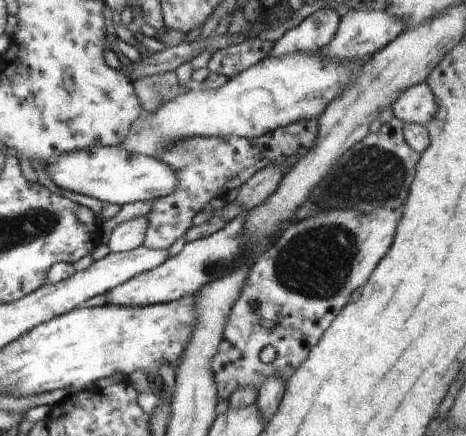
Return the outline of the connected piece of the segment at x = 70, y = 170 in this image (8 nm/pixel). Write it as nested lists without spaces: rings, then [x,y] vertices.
[[[123,146],[86,148],[44,164],[48,176],[65,190],[94,197],[110,205],[160,199],[178,185],[177,173],[161,159],[128,153]]]

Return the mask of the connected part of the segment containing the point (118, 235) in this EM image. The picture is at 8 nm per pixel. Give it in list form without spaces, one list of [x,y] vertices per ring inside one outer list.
[[[146,216],[128,220],[123,224],[118,224],[110,234],[107,245],[112,253],[122,253],[139,248],[144,241],[145,233],[148,229]]]

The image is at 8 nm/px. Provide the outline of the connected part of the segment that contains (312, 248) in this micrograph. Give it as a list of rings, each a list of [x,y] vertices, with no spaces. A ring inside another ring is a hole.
[[[402,206],[396,210],[376,208],[370,214],[330,208],[296,221],[275,238],[251,267],[240,299],[234,302],[228,316],[222,343],[212,360],[211,370],[218,390],[217,402],[229,399],[239,387],[259,388],[271,375],[278,375],[286,381],[306,361],[310,350],[320,341],[332,320],[348,304],[352,292],[368,282],[380,260],[386,256],[392,246],[401,214]],[[267,346],[275,348],[277,353],[276,360],[270,364],[260,360],[260,354]]]

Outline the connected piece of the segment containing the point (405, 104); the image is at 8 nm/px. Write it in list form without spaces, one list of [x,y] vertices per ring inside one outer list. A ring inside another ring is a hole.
[[[426,82],[411,86],[394,101],[393,116],[403,123],[422,124],[436,114],[436,100]]]

